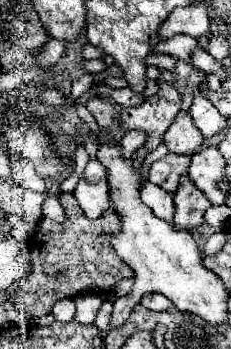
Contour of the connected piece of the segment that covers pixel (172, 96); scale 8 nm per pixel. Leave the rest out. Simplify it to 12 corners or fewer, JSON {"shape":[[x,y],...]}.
{"shape":[[158,78],[158,92],[136,108],[122,108],[126,130],[144,130],[146,148],[162,144],[182,100]]}

